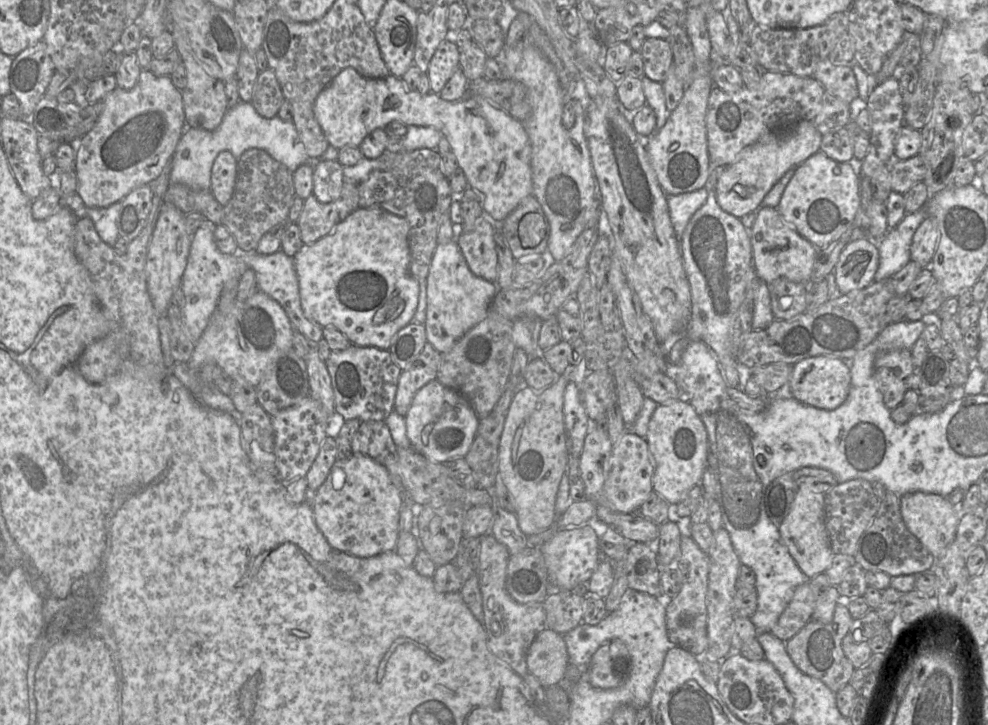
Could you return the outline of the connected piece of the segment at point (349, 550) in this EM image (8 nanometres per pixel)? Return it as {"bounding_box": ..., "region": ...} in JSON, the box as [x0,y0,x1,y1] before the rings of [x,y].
{"bounding_box":[313,454,404,558],"region":[[[353,454],[350,458],[345,460],[337,459],[332,467],[327,479],[316,491],[316,500],[313,506],[313,515],[317,528],[323,534],[327,542],[336,550],[351,555],[357,558],[373,558],[378,555],[392,553],[399,537],[399,519],[400,509],[404,503],[404,495],[402,490],[394,485],[388,470],[372,458],[362,454]]]}

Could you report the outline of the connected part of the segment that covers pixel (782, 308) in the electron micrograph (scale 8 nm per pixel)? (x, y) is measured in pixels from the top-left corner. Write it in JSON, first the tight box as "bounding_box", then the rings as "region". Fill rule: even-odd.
{"bounding_box":[768,277,806,319],"region":[[[779,277],[768,284],[774,319],[792,319],[806,311],[806,284]]]}

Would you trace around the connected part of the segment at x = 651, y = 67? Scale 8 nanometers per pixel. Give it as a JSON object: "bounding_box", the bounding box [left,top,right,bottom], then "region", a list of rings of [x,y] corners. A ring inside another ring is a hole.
{"bounding_box":[639,38,673,83],"region":[[[646,38],[639,53],[642,55],[644,76],[662,83],[673,63],[673,53],[666,39]]]}

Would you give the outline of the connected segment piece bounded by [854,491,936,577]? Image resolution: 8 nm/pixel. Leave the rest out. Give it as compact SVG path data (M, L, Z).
M886 492L874 519L858 541L854 562L864 571L882 571L896 577L927 572L935 564L936 559L905 526L900 512L900 497Z

